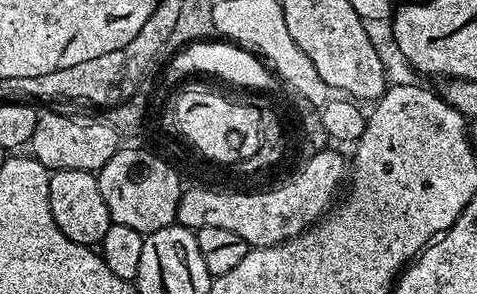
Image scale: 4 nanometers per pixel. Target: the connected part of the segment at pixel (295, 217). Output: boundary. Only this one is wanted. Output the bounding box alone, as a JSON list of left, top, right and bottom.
[176,148,346,247]

